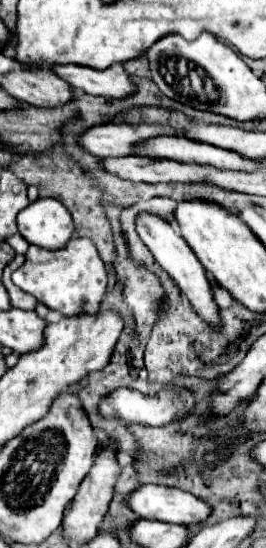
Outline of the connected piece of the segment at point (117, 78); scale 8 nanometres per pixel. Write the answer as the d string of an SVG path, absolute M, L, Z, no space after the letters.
M60 65L50 67L60 79L66 79L76 89L82 89L90 95L102 95L106 99L124 99L134 93L134 85L126 71L116 71L112 67L108 69L92 69L92 67L82 67L82 65Z

